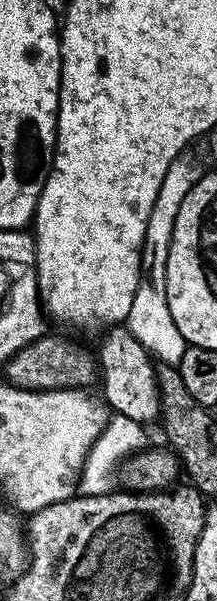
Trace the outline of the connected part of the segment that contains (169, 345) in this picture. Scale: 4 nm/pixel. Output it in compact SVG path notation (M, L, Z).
M184 154L171 163L169 170L165 170L165 182L161 182L161 190L157 190L157 202L153 202L153 214L149 214L149 226L145 226L137 292L133 298L133 307L125 321L131 333L149 354L162 363L174 366L178 365L187 343L169 311L167 259L173 238L173 226L177 222L177 210L181 210L185 194L189 194L189 190L201 175L201 168L198 168L189 156Z

